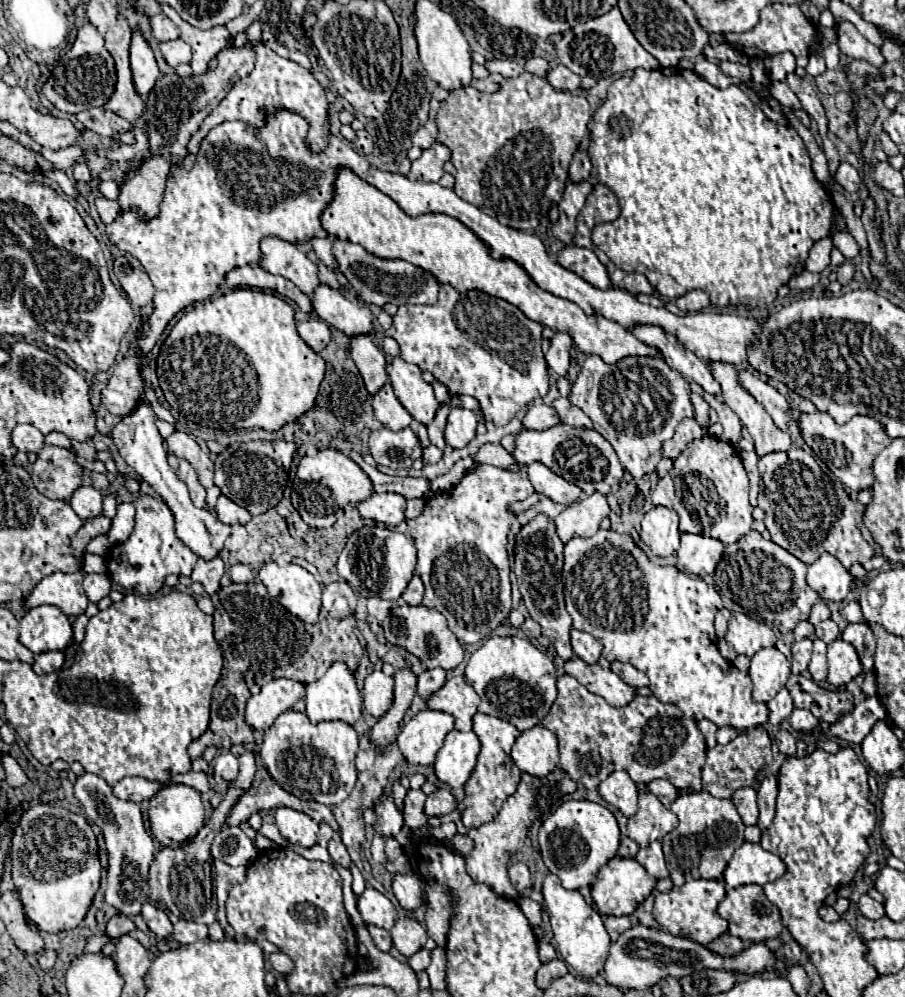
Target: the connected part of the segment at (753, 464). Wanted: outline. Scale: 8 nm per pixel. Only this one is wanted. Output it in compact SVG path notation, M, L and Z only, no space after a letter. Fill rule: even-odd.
M742 451L739 455L744 468L746 468L746 474L750 478L750 504L756 506L756 496L758 496L760 490L760 474L757 467L758 456L755 451Z

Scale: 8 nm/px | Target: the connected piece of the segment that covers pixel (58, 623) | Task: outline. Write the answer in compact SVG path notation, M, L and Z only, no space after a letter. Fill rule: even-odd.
M56 606L30 608L20 620L20 642L34 654L64 650L72 642L72 626Z

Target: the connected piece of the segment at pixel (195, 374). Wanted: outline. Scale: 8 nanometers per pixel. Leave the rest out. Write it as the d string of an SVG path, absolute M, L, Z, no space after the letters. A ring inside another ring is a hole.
M238 288L194 304L164 340L156 362L166 402L186 420L218 428L278 430L306 414L324 378L324 358L296 332L294 308L258 288Z

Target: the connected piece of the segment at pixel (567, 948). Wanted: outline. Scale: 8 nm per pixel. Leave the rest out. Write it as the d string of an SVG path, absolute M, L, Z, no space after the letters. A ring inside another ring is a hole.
M548 874L544 878L542 894L544 894L546 912L550 914L554 942L558 946L562 960L586 980L600 974L604 970L604 962L608 958L608 948L610 948L610 936L602 924L600 914L590 904L586 904L586 900L578 890L566 890L556 874Z

